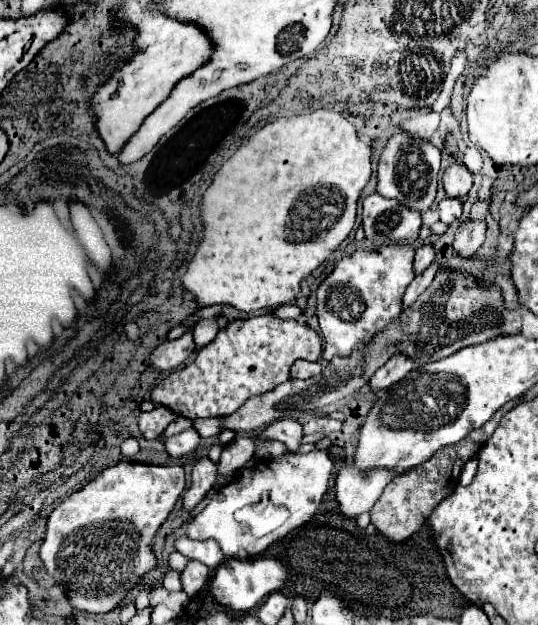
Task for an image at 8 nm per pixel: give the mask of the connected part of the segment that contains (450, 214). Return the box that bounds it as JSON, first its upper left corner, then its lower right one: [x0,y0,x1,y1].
[438,197,462,225]

